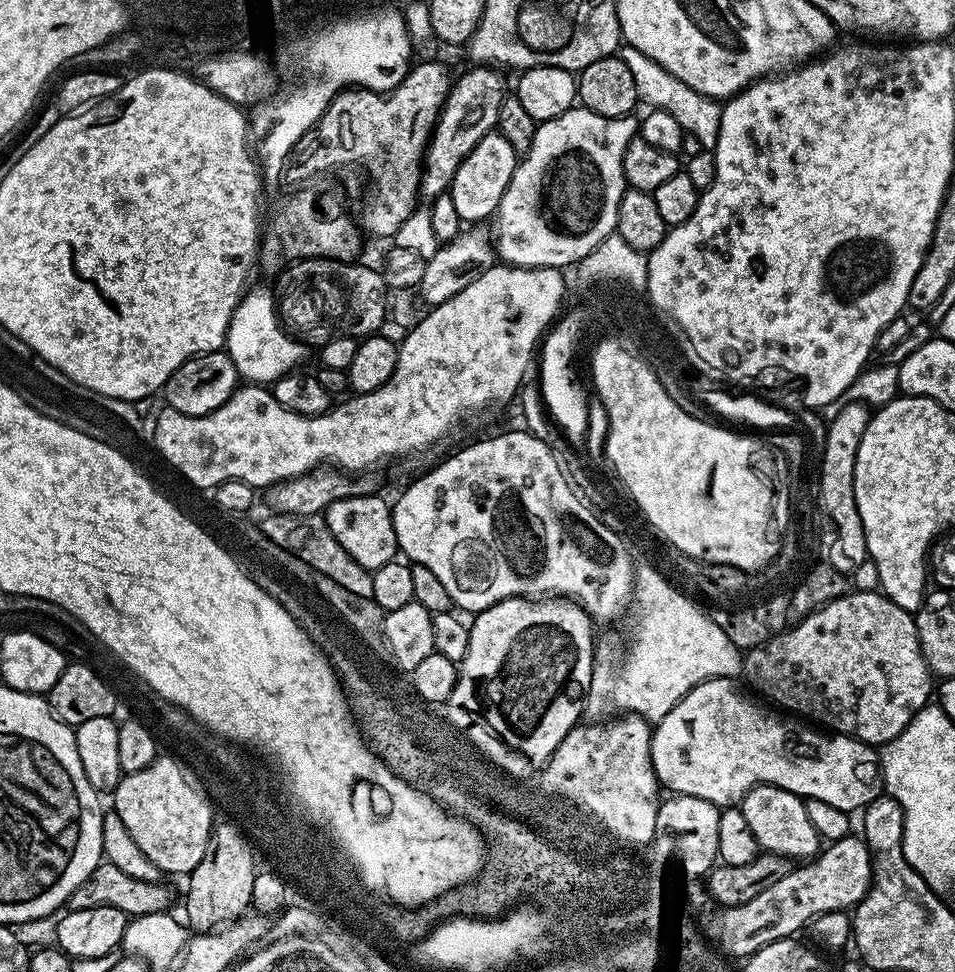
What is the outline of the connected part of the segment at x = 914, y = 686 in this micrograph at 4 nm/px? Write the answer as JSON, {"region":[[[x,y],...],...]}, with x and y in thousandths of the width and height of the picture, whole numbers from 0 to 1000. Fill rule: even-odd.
{"region":[[[889,607],[875,617],[870,617],[868,621],[861,622],[855,630],[849,630],[843,638],[838,638],[834,642],[822,646],[821,649],[814,651],[813,654],[807,654],[797,663],[782,668],[777,675],[777,695],[783,699],[784,705],[782,704],[782,707],[788,713],[799,717],[801,721],[807,722],[809,725],[818,724],[818,726],[813,726],[816,726],[818,729],[826,728],[826,730],[821,729],[826,734],[835,733],[835,735],[829,734],[835,738],[845,739],[847,742],[855,741],[855,743],[850,743],[870,751],[872,754],[893,757],[895,761],[902,761],[904,765],[914,767],[928,766],[937,757],[945,755],[945,751],[954,743],[955,738],[972,727],[974,723],[974,717],[972,715],[975,712],[977,715],[978,712],[978,695],[963,668],[958,633],[949,628],[945,628],[945,623],[937,621],[931,613],[926,612],[920,607],[914,607],[914,609],[895,609],[895,607]]]}

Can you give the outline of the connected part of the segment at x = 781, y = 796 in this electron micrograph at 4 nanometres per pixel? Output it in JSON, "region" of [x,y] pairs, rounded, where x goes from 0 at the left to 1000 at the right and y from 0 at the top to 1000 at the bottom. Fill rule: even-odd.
{"region":[[[795,807],[779,818],[773,830],[799,876],[826,883],[850,883],[860,876],[861,861],[848,846],[843,824],[827,813],[819,813],[809,807]]]}

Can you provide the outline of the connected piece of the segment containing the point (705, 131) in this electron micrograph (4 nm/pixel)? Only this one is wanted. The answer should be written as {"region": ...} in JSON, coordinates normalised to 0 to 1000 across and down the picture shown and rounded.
{"region":[[[654,44],[648,50],[647,57],[651,64],[655,64],[655,68],[660,68],[660,76],[664,76],[667,100],[673,106],[675,103],[680,112],[697,113],[699,117],[709,122],[710,130],[714,130],[717,136],[729,139],[739,154],[749,153],[754,137],[754,117],[756,114],[753,102],[718,88],[718,84],[714,84],[714,80],[706,80],[706,76],[702,76],[689,64],[685,64],[680,58],[672,56],[672,51],[668,51],[664,47]]]}

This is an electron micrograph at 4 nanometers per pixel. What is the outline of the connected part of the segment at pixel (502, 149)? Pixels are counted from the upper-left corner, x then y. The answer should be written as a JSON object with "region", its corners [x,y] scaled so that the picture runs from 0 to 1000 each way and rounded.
{"region":[[[521,134],[510,136],[499,146],[496,154],[488,158],[473,184],[471,199],[483,228],[503,228],[506,227],[503,226],[506,222],[514,223],[518,219],[524,206],[530,200],[530,191],[534,191],[534,183],[541,168],[538,150],[534,150],[534,146],[530,146],[530,142]]]}

